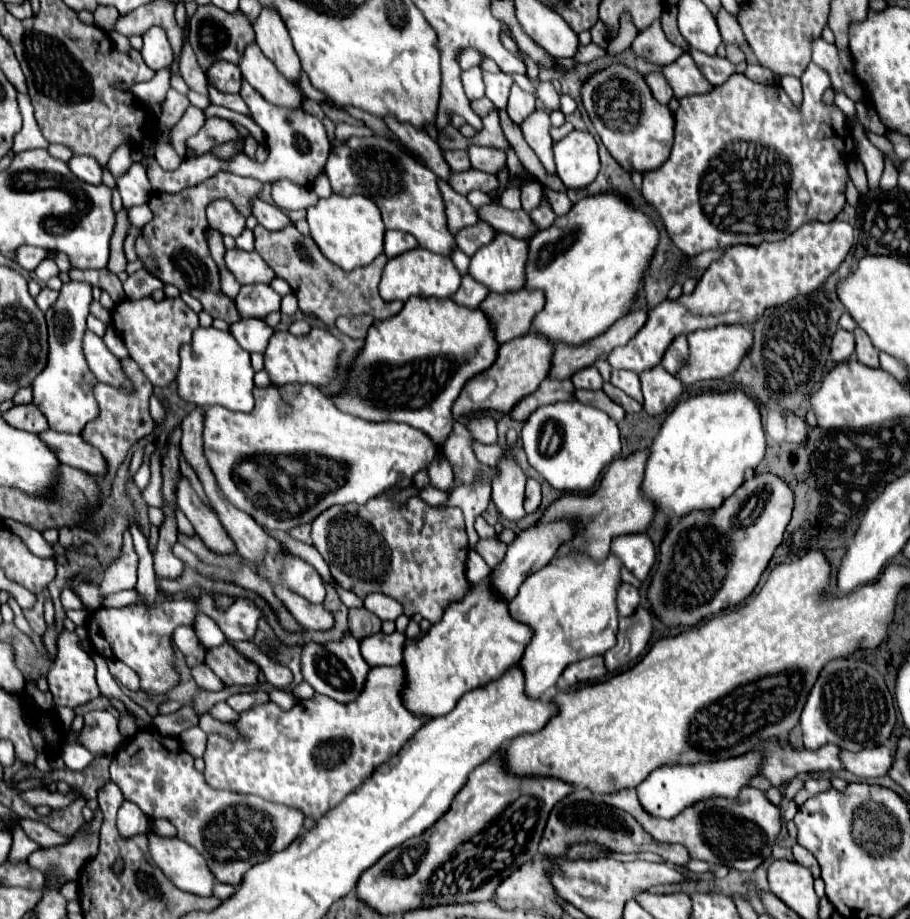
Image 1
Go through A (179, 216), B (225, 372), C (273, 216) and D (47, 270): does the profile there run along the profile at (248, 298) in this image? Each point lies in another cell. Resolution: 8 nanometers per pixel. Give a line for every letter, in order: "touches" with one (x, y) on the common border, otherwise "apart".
A: touches (237, 308)
B: apart
C: apart
D: apart

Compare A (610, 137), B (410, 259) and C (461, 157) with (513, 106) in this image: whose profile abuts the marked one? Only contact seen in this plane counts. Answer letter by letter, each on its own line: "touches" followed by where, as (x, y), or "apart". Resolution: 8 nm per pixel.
A: apart
B: apart
C: apart

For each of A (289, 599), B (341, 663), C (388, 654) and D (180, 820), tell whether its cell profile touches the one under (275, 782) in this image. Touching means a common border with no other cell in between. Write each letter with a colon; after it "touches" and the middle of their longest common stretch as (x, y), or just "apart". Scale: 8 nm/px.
A: apart
B: touches (349, 702)
C: touches (386, 665)
D: touches (252, 794)

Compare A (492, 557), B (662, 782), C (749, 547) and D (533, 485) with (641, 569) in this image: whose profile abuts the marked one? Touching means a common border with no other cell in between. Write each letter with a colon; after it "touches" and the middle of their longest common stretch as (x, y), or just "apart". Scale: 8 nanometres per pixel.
A: apart
B: apart
C: touches (655, 564)
D: apart

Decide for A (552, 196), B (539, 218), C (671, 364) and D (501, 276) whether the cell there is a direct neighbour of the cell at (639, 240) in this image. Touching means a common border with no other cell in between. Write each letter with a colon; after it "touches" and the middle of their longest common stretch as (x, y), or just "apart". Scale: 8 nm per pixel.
A: touches (567, 212)
B: touches (549, 226)
C: apart
D: touches (526, 263)

